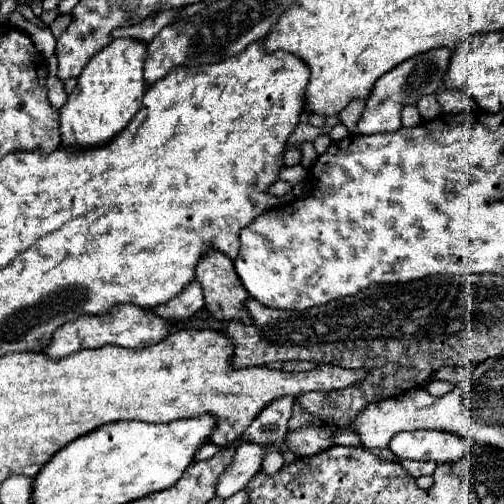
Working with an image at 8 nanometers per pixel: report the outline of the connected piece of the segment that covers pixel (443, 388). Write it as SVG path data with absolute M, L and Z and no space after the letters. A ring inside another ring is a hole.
M437 380L437 382L431 382L425 390L427 390L429 394L433 394L433 396L443 396L443 394L447 394L451 388L453 388L453 384L443 382L443 380Z

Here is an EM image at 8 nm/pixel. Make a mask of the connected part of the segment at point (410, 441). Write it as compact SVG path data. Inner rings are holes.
M411 430L399 432L391 438L389 448L397 458L409 460L435 460L455 462L471 449L463 436L447 430Z

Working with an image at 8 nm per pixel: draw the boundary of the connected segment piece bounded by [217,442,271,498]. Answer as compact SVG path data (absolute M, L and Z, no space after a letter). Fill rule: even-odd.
M251 442L241 444L237 448L237 454L235 454L233 462L229 464L227 472L219 478L217 496L229 498L237 490L245 488L247 480L251 480L261 470L261 462L269 448L271 448L271 444L251 444Z

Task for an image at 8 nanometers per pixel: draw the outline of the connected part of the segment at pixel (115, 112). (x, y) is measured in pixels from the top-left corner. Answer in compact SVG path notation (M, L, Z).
M135 38L111 40L101 52L97 52L77 78L75 90L69 94L67 102L61 106L61 140L69 148L89 148L109 142L119 134L131 118L141 108L141 98L145 94L145 64L147 44Z

